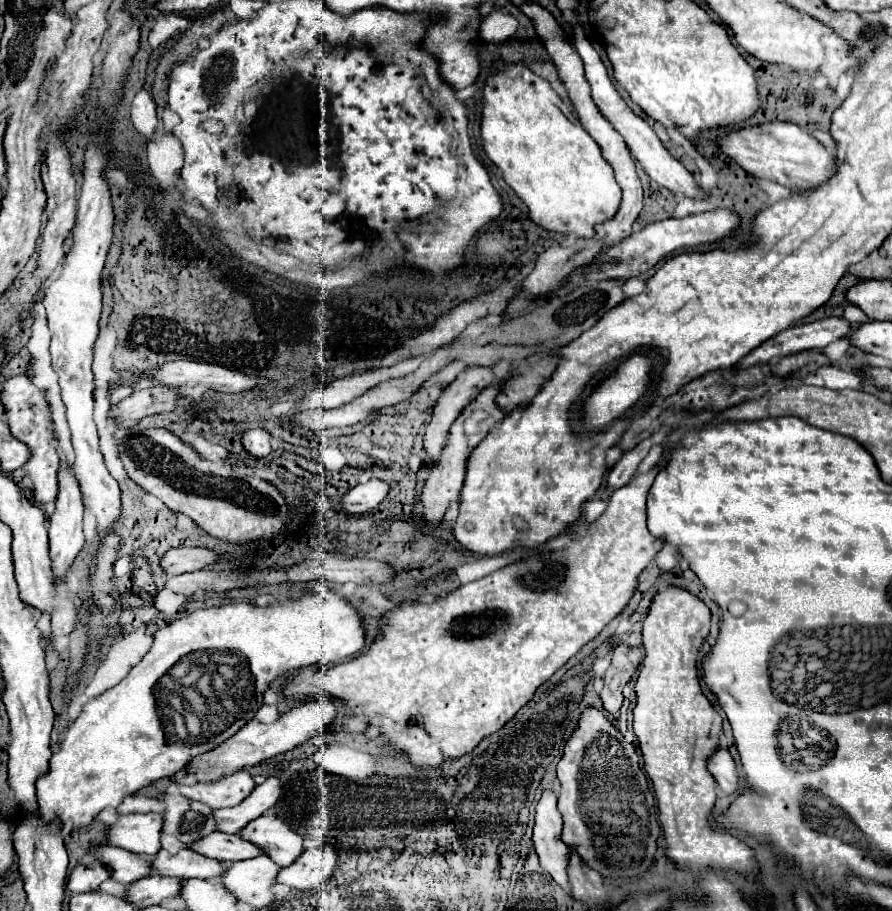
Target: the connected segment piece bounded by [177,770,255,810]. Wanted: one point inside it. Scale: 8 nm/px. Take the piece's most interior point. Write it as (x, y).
(231, 789)

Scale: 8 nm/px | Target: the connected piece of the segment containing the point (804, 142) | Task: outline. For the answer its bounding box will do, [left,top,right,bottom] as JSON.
[721,122,837,192]

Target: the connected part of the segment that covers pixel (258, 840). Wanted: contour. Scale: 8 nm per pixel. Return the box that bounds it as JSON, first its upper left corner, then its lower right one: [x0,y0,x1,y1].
[239,816,303,866]

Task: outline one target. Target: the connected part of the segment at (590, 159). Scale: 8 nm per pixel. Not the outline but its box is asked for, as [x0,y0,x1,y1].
[481,62,621,238]

